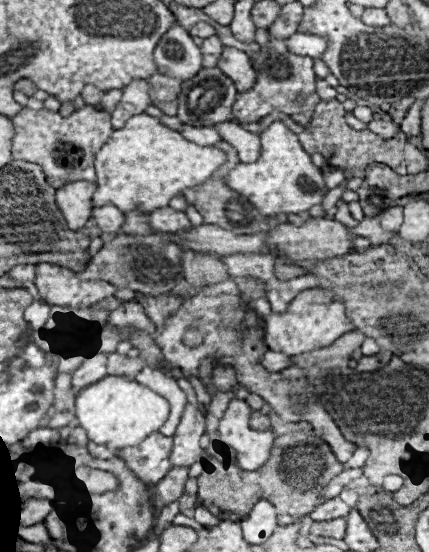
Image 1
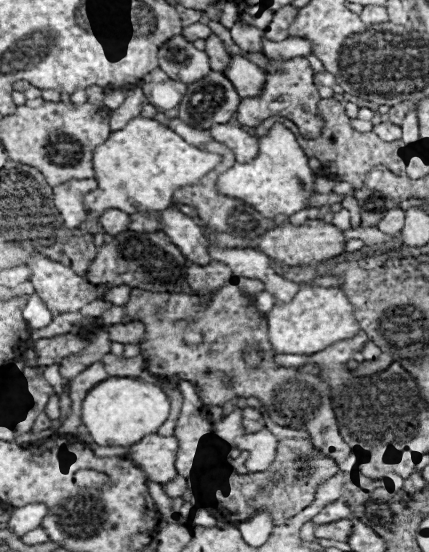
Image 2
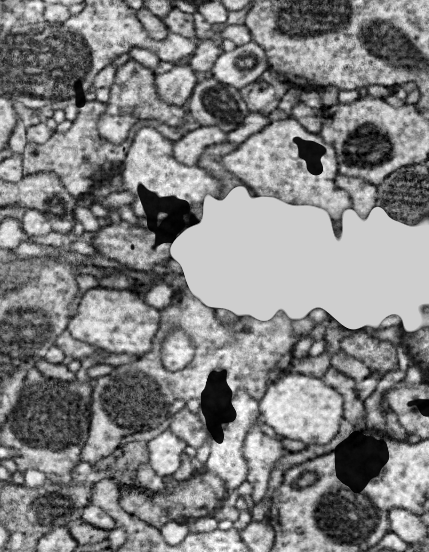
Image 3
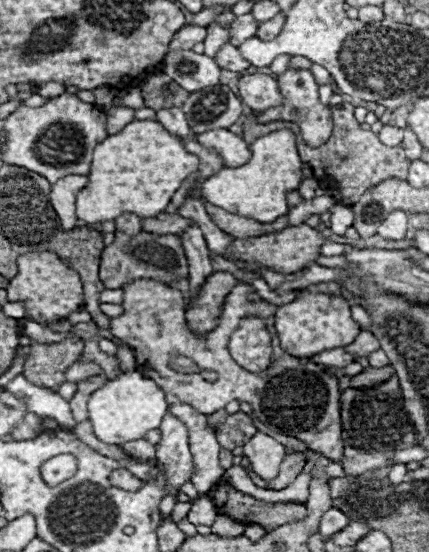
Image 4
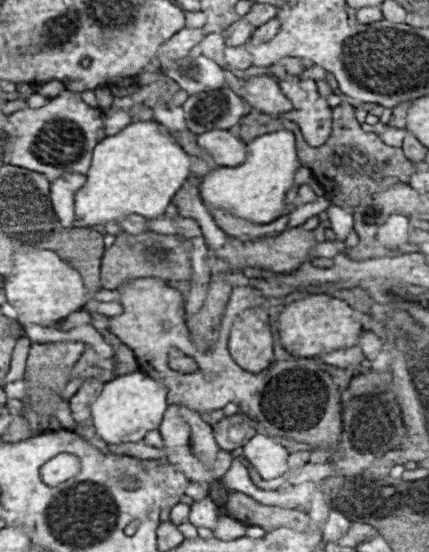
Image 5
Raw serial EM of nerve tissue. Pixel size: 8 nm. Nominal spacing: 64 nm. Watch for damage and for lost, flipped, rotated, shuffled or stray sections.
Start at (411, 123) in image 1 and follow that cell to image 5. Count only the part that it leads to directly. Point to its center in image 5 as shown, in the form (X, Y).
(414, 151)

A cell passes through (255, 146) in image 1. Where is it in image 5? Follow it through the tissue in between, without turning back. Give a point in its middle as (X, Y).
(228, 151)

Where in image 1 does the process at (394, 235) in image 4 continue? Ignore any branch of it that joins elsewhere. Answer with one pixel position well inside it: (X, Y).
(390, 221)

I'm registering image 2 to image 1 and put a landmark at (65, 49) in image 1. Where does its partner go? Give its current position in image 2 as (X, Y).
(65, 49)

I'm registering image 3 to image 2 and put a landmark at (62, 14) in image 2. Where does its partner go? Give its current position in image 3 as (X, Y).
(366, 14)

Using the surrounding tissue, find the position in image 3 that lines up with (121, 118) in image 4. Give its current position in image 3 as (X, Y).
(307, 118)

